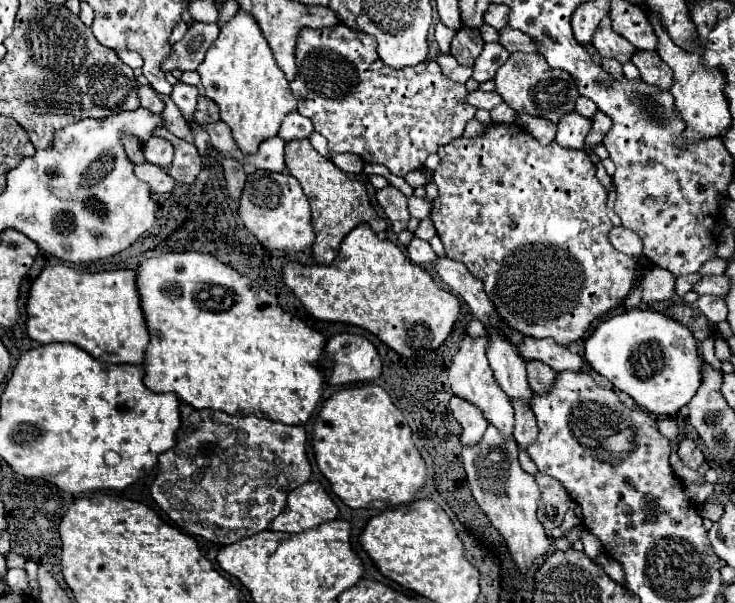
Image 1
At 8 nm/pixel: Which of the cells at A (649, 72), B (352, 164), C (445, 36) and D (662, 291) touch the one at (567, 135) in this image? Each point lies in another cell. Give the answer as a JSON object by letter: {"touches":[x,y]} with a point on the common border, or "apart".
{"A":"apart","B":"apart","C":"apart","D":"apart"}

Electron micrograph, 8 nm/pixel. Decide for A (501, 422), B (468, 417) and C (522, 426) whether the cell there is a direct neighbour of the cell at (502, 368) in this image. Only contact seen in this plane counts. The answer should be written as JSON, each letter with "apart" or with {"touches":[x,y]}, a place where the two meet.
{"A":{"touches":[492,370]},"B":"apart","C":{"touches":[521,402]}}

